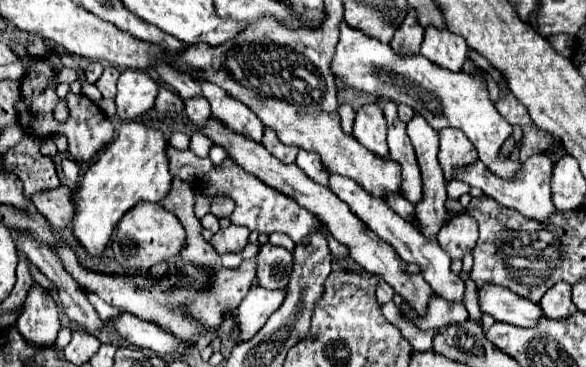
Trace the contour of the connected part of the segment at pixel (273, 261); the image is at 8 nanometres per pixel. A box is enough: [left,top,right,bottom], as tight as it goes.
[257,244,293,290]

